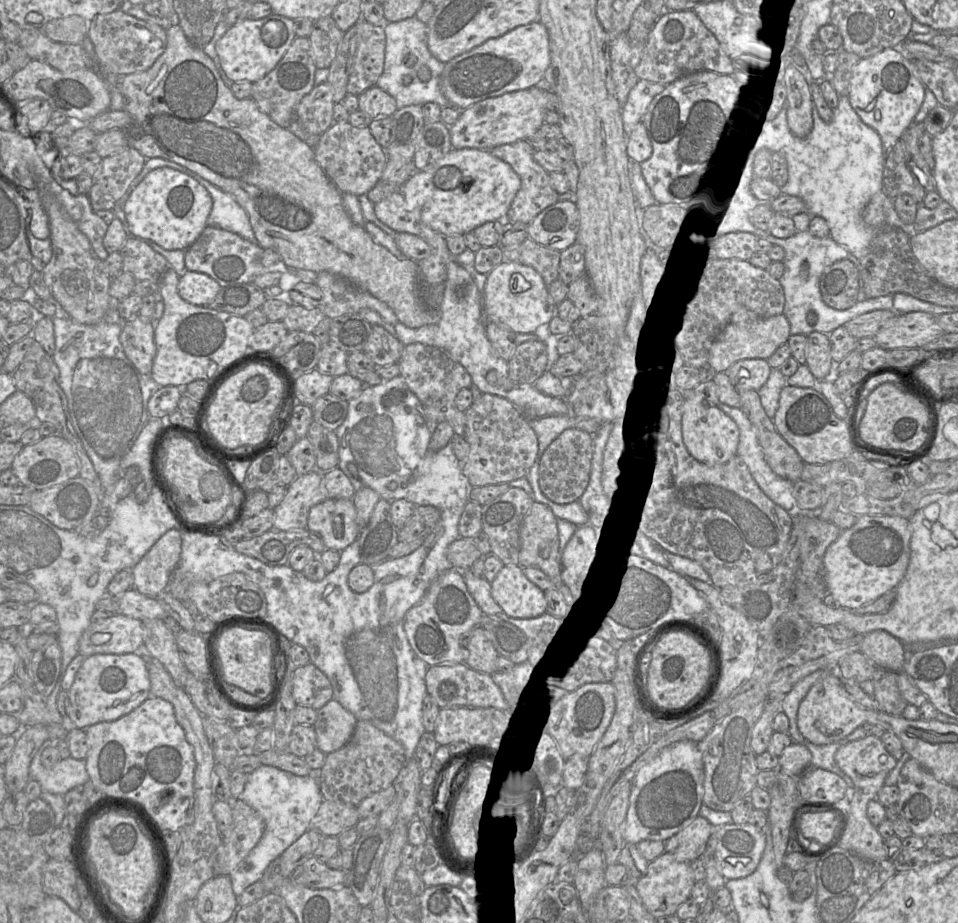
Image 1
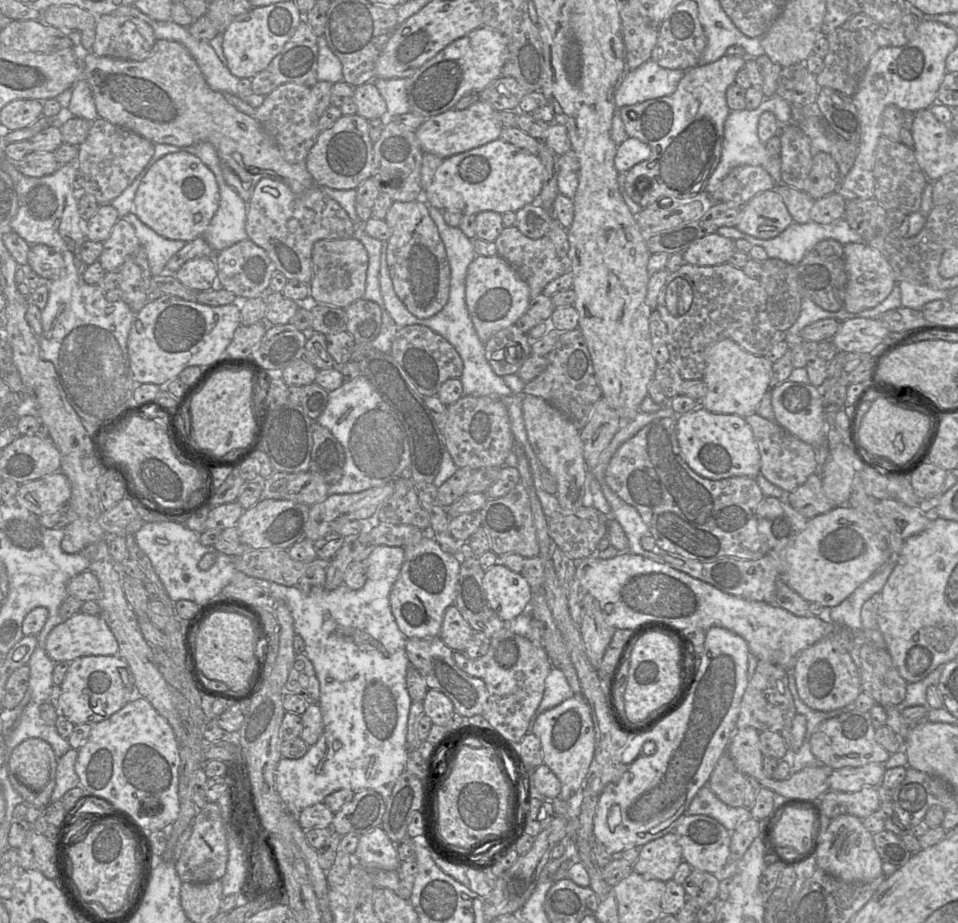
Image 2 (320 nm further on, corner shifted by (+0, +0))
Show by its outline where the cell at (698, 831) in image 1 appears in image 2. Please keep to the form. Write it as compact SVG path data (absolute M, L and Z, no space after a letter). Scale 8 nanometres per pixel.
M670 832L640 847L638 858L632 865L632 871L645 878L667 882L673 879L682 861L682 849L677 835Z

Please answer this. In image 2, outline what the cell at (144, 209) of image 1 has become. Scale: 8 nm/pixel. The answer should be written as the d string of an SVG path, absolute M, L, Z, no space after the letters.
M176 152L157 160L145 174L135 193L133 212L160 236L189 242L202 236L219 201L219 187L213 172L197 156Z

